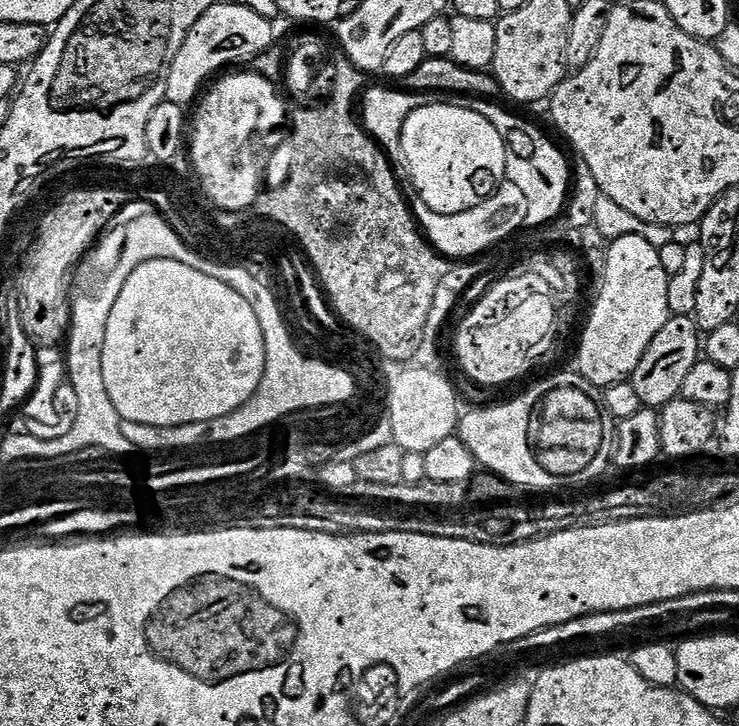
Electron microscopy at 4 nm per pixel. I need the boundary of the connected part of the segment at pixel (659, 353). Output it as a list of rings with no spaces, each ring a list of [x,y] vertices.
[[[672,316],[666,326],[654,334],[654,342],[650,342],[646,354],[642,354],[638,366],[632,371],[630,383],[637,391],[641,405],[645,409],[659,410],[677,399],[684,391],[686,374],[694,370],[701,356],[702,336],[695,319],[692,316]]]

